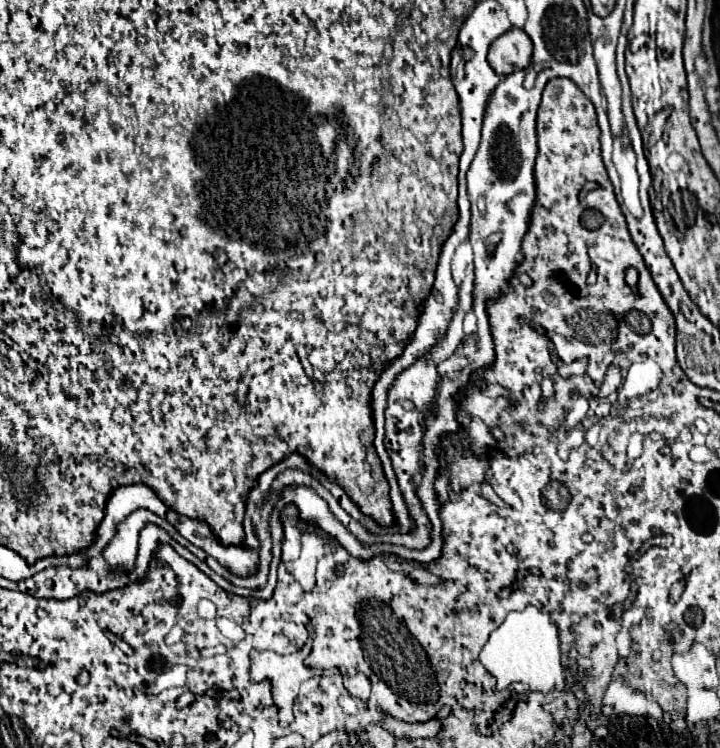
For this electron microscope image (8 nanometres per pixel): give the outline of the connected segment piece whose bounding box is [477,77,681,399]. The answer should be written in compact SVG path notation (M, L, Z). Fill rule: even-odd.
M555 77L555 79L549 79L547 81L547 85L545 85L545 89L543 89L543 99L541 99L541 105L539 105L539 111L537 111L537 143L539 143L539 153L537 153L537 159L535 159L535 171L533 171L533 175L535 175L535 185L537 185L537 205L533 205L533 209L531 209L531 227L529 227L529 231L525 233L525 237L523 237L523 241L521 241L521 251L523 251L523 261L521 261L521 265L519 265L517 269L517 274L515 274L510 279L511 289L513 289L513 293L507 293L505 297L499 297L497 301L489 301L489 309L487 309L487 313L489 313L489 325L491 325L491 337L493 337L493 345L495 345L495 361L493 361L493 365L489 365L489 367L485 367L484 369L479 369L477 371L477 375L485 378L485 380L489 382L497 382L502 385L505 389L508 389L511 392L511 397L541 397L539 395L539 381L543 379L543 377L553 377L555 375L555 369L557 369L557 363L571 363L571 361L575 361L575 359L579 359L579 357L587 357L589 359L589 365L587 367L593 367L591 371L595 371L597 375L601 373L601 371L605 371L607 367L603 365L603 357L605 357L605 353L607 351L613 351L615 353L615 357L613 357L613 363L617 363L617 365L621 365L623 369L627 369L629 365L633 365L633 363L637 363L641 357L653 357L653 361L657 361L657 363L661 363L661 367L663 369L667 369L667 371L681 371L681 369L673 369L673 365L677 367L677 363L669 363L671 367L667 367L667 363L665 361L675 361L675 321L673 321L673 315L671 315L671 311L667 309L667 305L665 305L665 301L663 301L663 297L661 297L661 293L659 293L659 289L655 287L655 283L653 283L653 279L651 279L651 273L647 271L647 267L645 267L645 263L643 263L643 257L641 257L641 253L637 251L637 247L633 245L633 239L631 239L631 235L629 235L629 229L627 229L627 223L625 223L625 217L623 217L623 213L621 213L621 207L619 207L619 203L617 203L617 199L615 199L615 193L613 193L613 185L611 185L611 181L609 181L609 177L607 177L607 171L605 171L605 167L603 167L603 161L601 161L601 151L599 151L599 125L597 125L597 119L595 119L595 107L593 107L593 103L581 93L581 89L577 87L577 85L573 85L573 81L569 81L569 79L565 79L565 77ZM585 183L597 183L599 187L597 189L591 189L591 191L587 191L587 195L581 195L581 191L583 191L583 187L585 187ZM587 267L591 269L591 267L595 267L597 269L597 281L596 276L590 274L587 271ZM521 273L527 273L529 277L531 277L531 281L533 281L533 285L531 287L523 287L521 283L518 281L518 276ZM631 309L637 309L637 311L641 311L641 313L645 313L647 317L649 317L649 321L651 321L651 331L647 333L647 335L637 335L635 331L631 331L627 325L625 325L625 321L623 321L623 315L627 313L627 311L631 311Z

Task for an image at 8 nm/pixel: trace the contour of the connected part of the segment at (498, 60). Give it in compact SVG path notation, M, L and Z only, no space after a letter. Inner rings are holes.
M511 27L509 33L503 33L497 37L497 41L493 41L487 53L487 61L497 75L509 75L529 65L531 51L533 43L529 41L529 35L519 27Z

